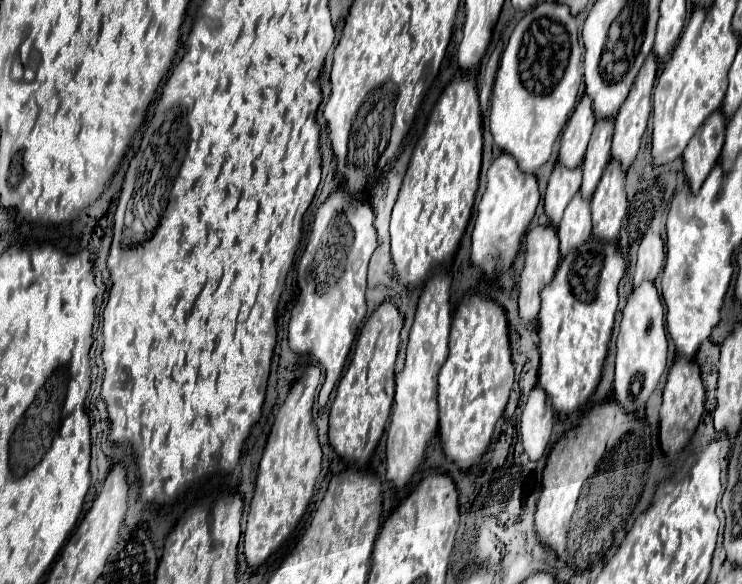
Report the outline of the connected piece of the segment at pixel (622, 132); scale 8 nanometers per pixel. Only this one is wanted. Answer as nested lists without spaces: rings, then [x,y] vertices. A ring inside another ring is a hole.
[[[650,53],[650,57],[646,57],[646,65],[642,65],[634,85],[632,85],[632,91],[628,95],[628,99],[624,101],[624,105],[620,107],[618,115],[616,115],[616,131],[614,131],[614,141],[612,141],[612,157],[616,161],[620,161],[622,169],[626,171],[636,155],[638,155],[638,149],[640,149],[640,141],[642,141],[642,135],[646,131],[646,125],[648,125],[648,117],[650,117],[650,111],[652,111],[652,87],[654,87],[654,79],[656,79],[656,71],[658,71],[658,61],[656,61],[656,55]]]

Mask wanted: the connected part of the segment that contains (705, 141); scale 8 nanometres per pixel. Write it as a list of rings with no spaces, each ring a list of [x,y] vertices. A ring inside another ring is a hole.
[[[714,111],[698,129],[694,139],[688,143],[682,159],[686,181],[692,193],[700,191],[702,183],[720,161],[724,131],[726,131],[726,117],[722,115],[722,111]]]

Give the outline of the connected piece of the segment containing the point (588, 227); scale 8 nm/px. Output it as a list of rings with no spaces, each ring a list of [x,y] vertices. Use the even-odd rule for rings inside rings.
[[[580,193],[574,195],[574,199],[568,203],[566,213],[558,225],[558,237],[560,237],[560,253],[566,257],[572,249],[586,243],[586,239],[592,233],[592,219],[590,219],[590,201],[580,197]]]

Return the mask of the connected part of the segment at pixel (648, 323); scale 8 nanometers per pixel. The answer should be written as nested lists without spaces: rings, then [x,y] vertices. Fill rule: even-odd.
[[[644,281],[628,297],[628,303],[622,309],[622,323],[620,323],[620,335],[618,335],[616,347],[618,347],[618,353],[616,353],[614,397],[626,411],[638,413],[644,409],[648,397],[656,389],[656,385],[658,385],[658,381],[666,369],[666,353],[668,353],[664,305],[660,301],[660,295],[658,295],[654,283]],[[634,379],[642,381],[642,391],[640,391],[640,395],[630,397],[630,385]]]

